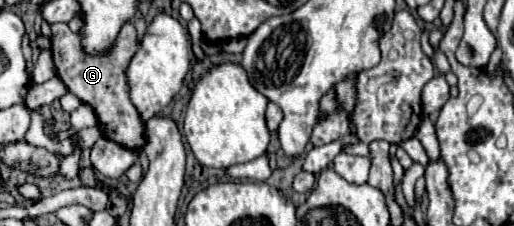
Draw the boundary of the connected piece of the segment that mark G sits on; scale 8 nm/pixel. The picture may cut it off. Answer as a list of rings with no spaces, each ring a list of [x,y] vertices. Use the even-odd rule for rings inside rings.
[[[52,23],[52,57],[58,77],[70,93],[94,109],[104,137],[126,149],[142,149],[146,143],[146,125],[134,103],[130,103],[124,75],[126,63],[130,63],[136,49],[136,29],[132,23],[122,25],[116,45],[104,55],[86,53],[82,47],[82,35],[72,33],[68,23]]]

